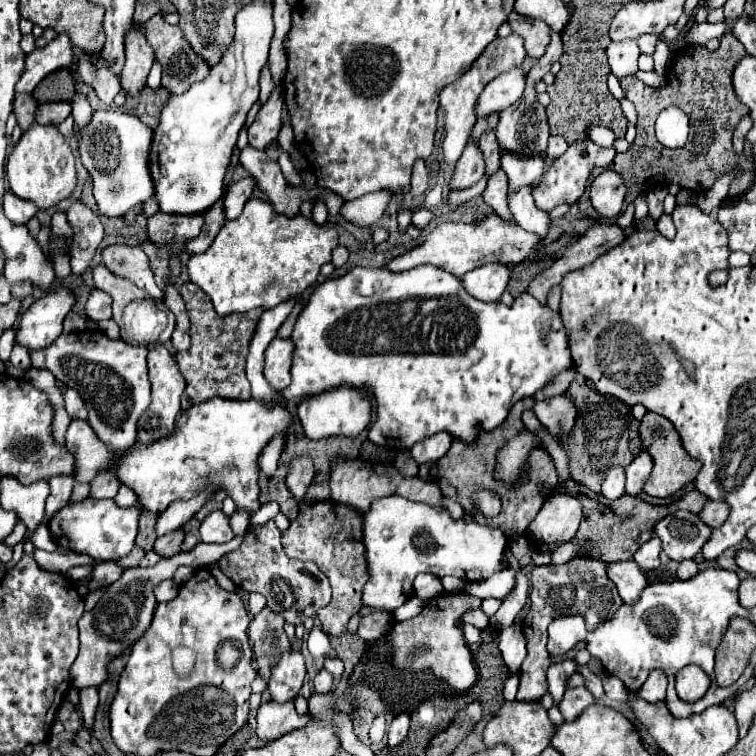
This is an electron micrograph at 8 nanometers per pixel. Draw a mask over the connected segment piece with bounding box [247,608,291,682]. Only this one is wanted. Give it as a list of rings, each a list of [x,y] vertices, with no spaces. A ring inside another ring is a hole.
[[[265,608],[253,616],[247,628],[247,634],[249,634],[249,642],[257,662],[257,674],[265,682],[269,682],[273,666],[281,660],[285,652],[291,652],[289,638],[283,630],[283,620],[281,616]]]

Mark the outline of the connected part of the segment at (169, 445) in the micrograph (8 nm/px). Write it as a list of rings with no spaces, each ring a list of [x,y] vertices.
[[[211,398],[197,406],[191,406],[189,410],[183,410],[177,416],[175,432],[171,436],[167,436],[165,440],[157,440],[151,446],[137,442],[133,446],[133,450],[123,452],[121,460],[117,464],[117,478],[137,492],[139,504],[143,508],[147,508],[149,512],[155,512],[155,514],[163,512],[171,502],[191,500],[191,498],[199,496],[203,490],[207,490],[209,486],[217,486],[217,488],[225,490],[229,494],[229,498],[233,498],[239,512],[247,512],[251,518],[253,512],[257,512],[261,508],[261,502],[259,502],[259,472],[261,472],[259,456],[261,456],[263,448],[275,436],[279,436],[281,432],[287,434],[291,426],[293,426],[293,416],[283,404],[269,406],[267,402],[255,400],[255,398],[249,398],[249,400]]]

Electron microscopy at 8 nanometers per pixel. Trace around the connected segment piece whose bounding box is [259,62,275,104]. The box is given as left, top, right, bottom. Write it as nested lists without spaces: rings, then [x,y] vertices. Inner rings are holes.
[[[267,62],[265,68],[261,70],[259,84],[261,84],[261,96],[259,96],[259,100],[261,100],[261,104],[263,104],[263,102],[267,102],[269,94],[271,94],[273,88],[275,88],[275,82],[273,82],[273,78],[271,78],[271,70],[269,70],[269,62]]]

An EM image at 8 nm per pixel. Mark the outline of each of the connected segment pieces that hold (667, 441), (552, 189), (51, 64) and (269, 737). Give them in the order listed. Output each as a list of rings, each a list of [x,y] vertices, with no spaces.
[[[647,412],[641,420],[639,432],[641,432],[641,438],[643,438],[643,448],[653,456],[653,462],[655,462],[653,472],[651,472],[651,476],[649,476],[649,480],[645,482],[645,488],[643,488],[649,496],[667,498],[673,492],[681,490],[683,486],[687,486],[689,482],[695,480],[695,476],[701,470],[701,462],[687,454],[687,450],[681,444],[679,432],[675,430],[675,426],[667,418],[653,414],[653,412]]]
[[[585,140],[585,142],[573,142],[569,144],[567,152],[559,158],[553,160],[553,164],[549,166],[549,170],[543,174],[541,182],[535,184],[533,188],[533,198],[537,202],[537,208],[539,210],[545,210],[545,212],[551,212],[555,206],[567,202],[567,204],[575,204],[581,194],[585,192],[586,186],[590,183],[590,200],[591,200],[591,174],[593,170],[599,170],[599,168],[607,168],[613,158],[615,158],[615,148],[603,148],[603,146],[597,146],[595,142],[591,140]]]
[[[57,34],[45,48],[35,48],[25,56],[25,70],[15,84],[17,94],[31,94],[35,86],[57,68],[73,66],[75,54],[71,46],[71,38],[67,34]]]
[[[267,702],[261,704],[257,712],[257,736],[263,742],[273,742],[283,734],[293,732],[305,724],[307,724],[305,716],[299,716],[295,712],[293,702],[285,702],[285,704]]]

